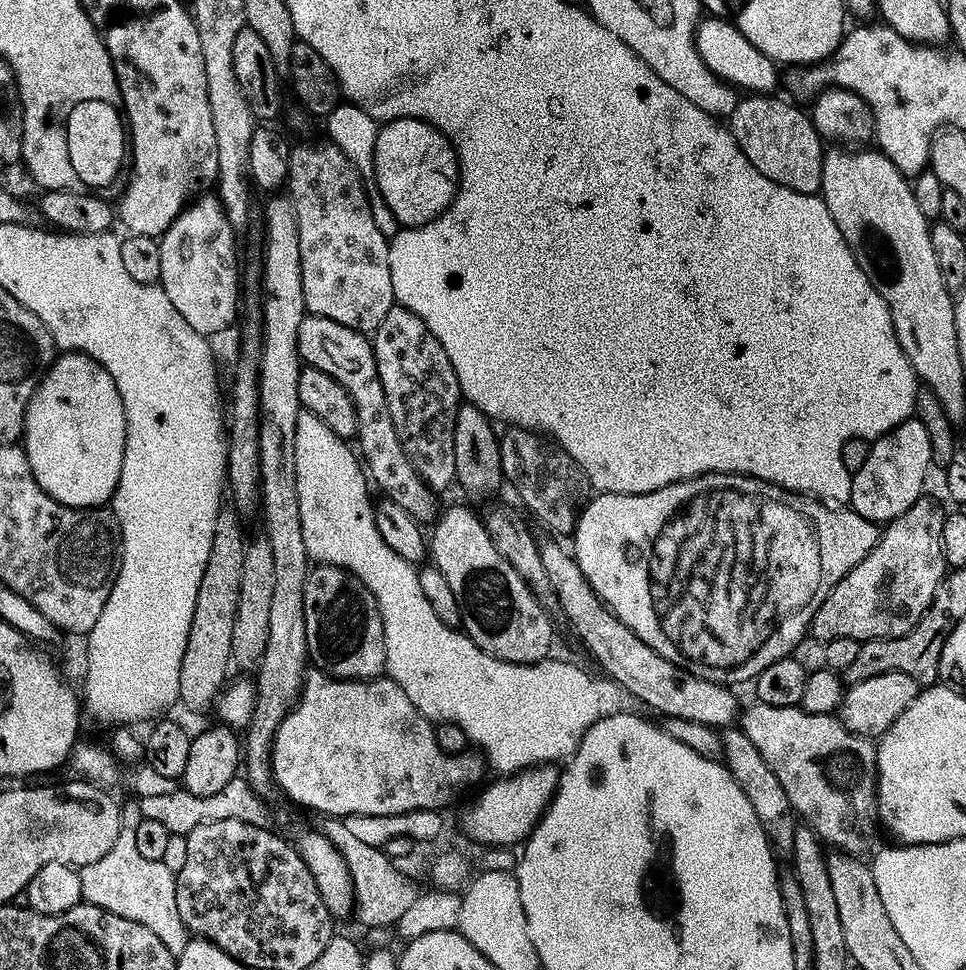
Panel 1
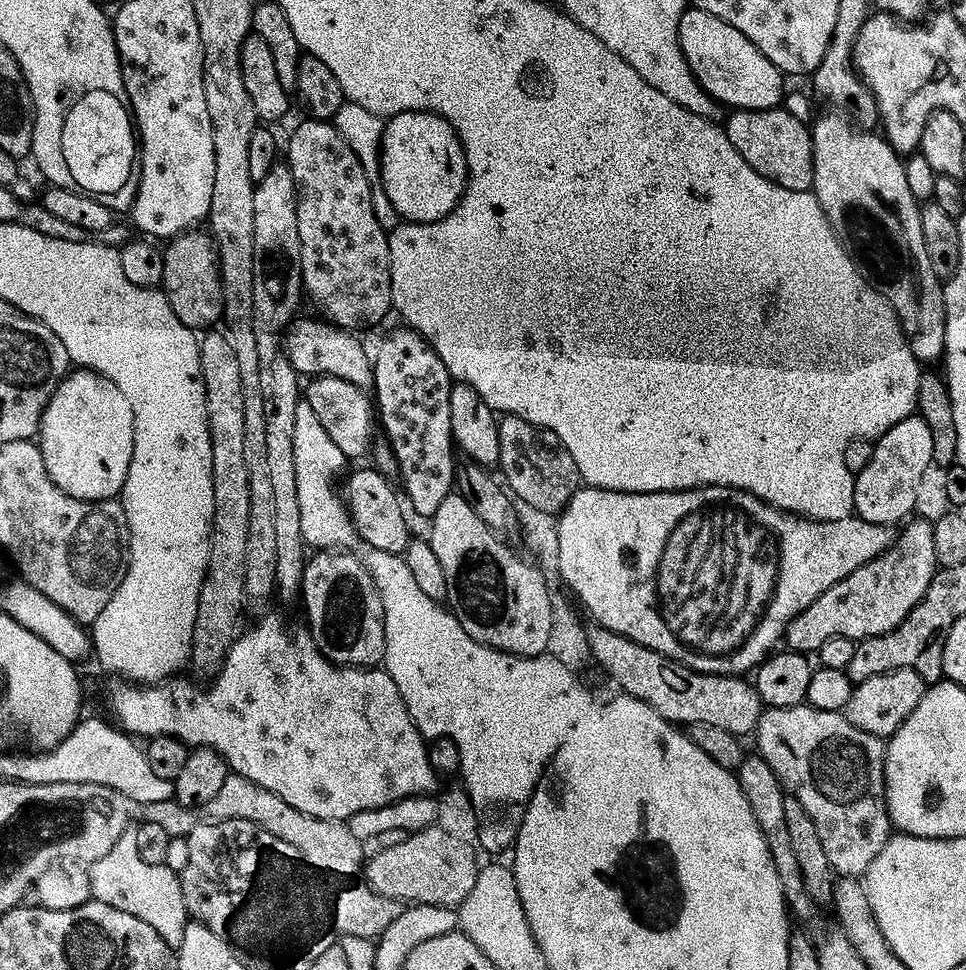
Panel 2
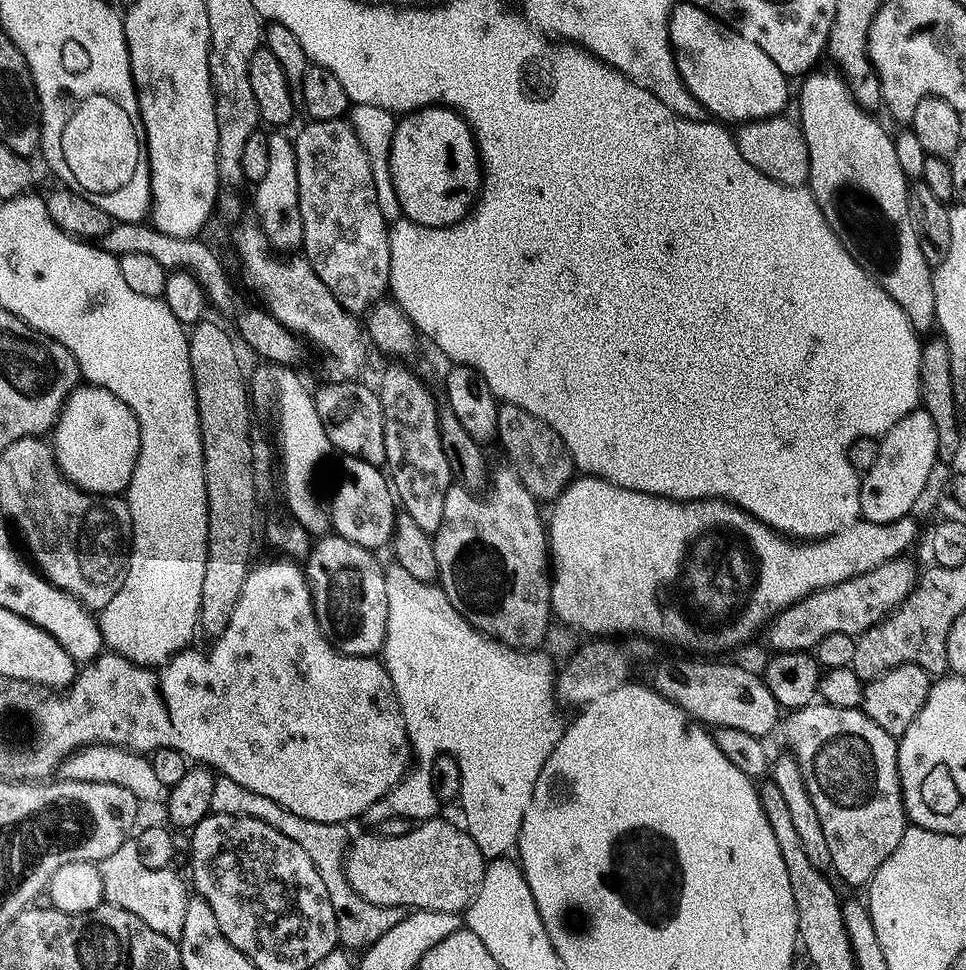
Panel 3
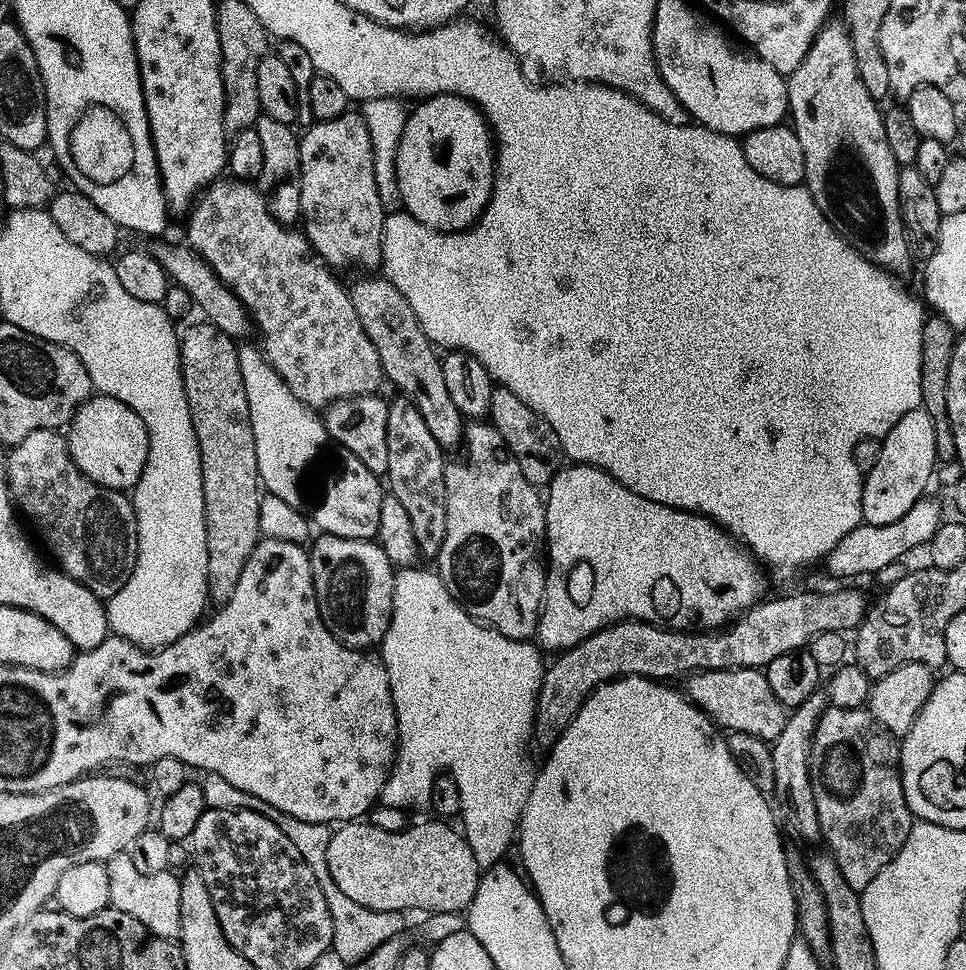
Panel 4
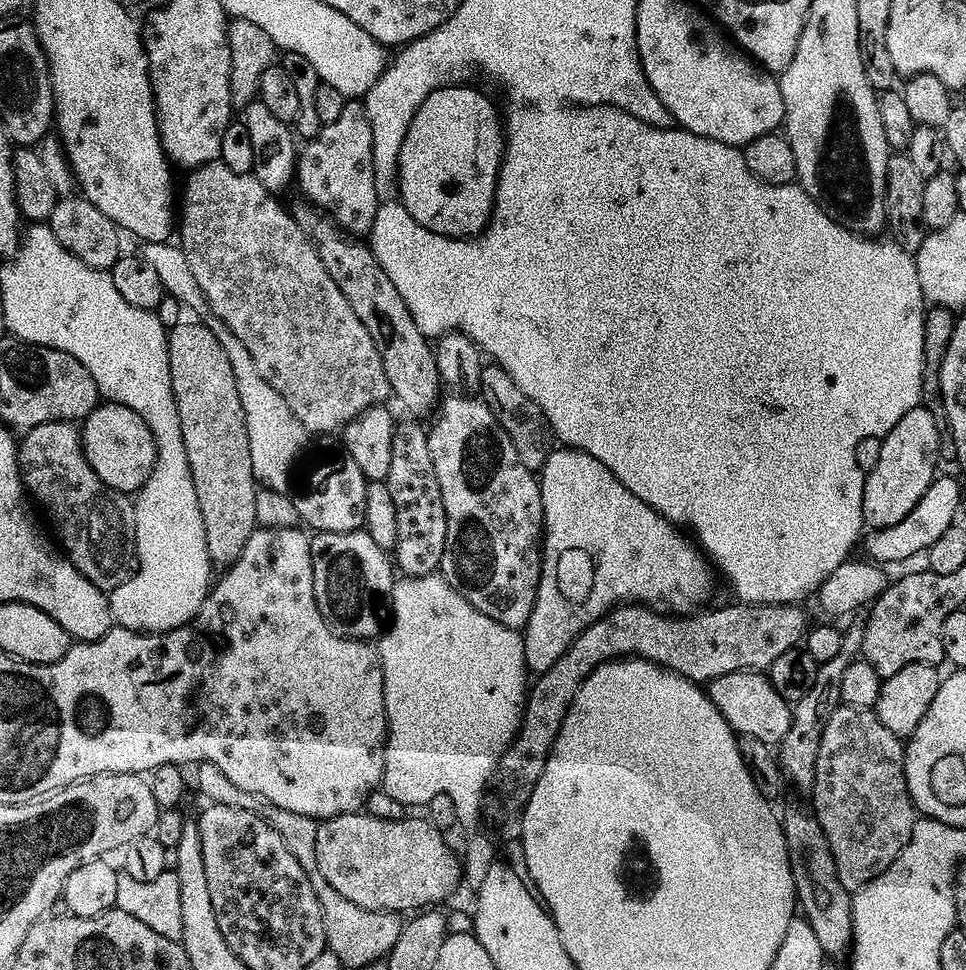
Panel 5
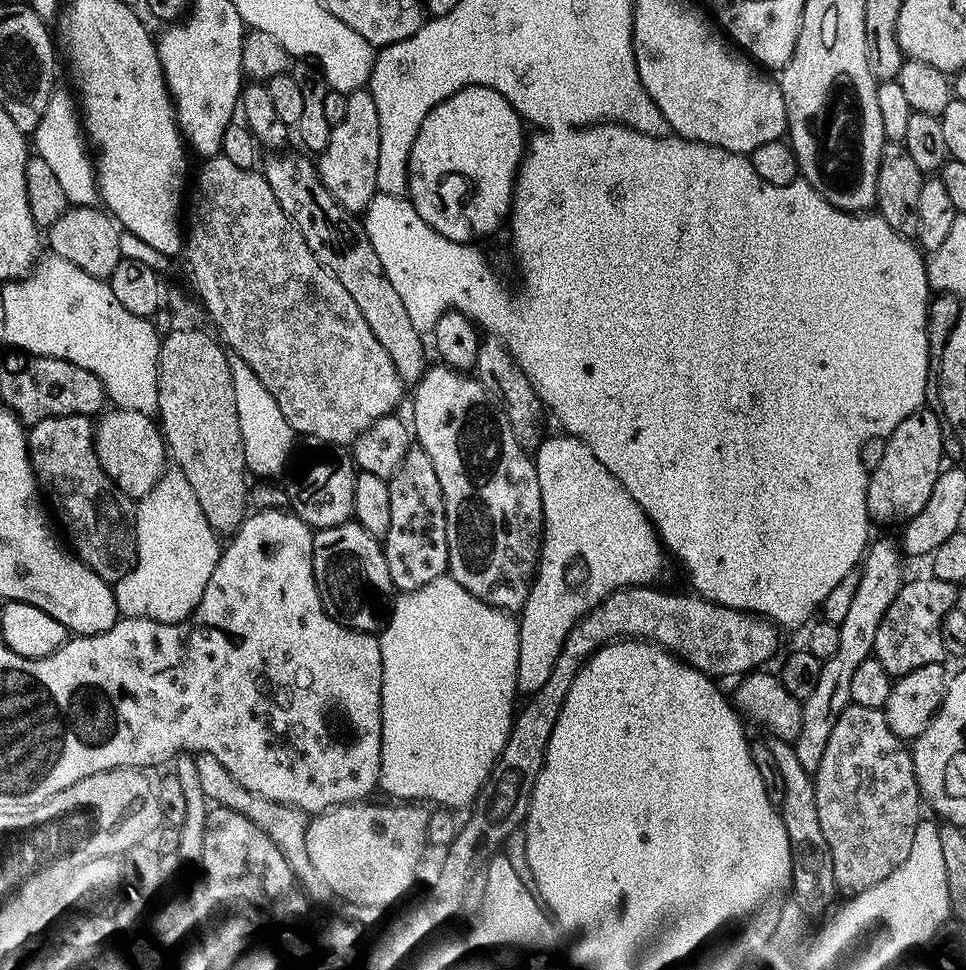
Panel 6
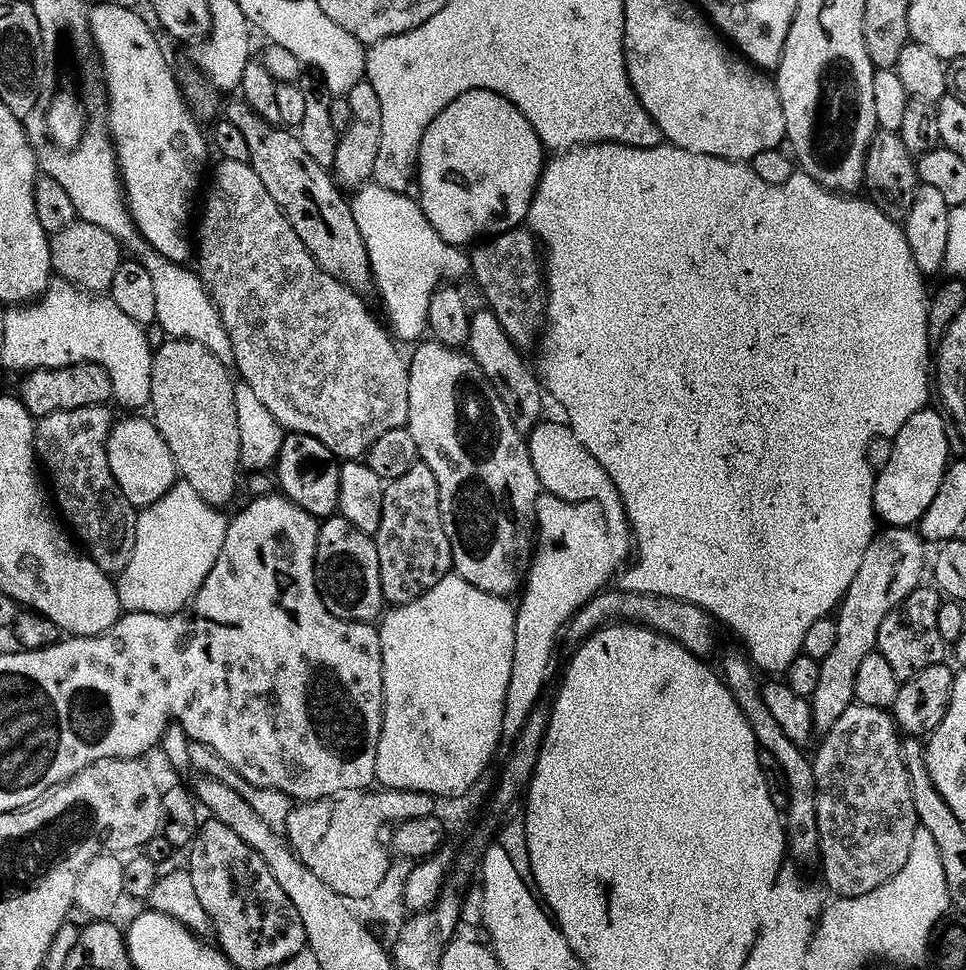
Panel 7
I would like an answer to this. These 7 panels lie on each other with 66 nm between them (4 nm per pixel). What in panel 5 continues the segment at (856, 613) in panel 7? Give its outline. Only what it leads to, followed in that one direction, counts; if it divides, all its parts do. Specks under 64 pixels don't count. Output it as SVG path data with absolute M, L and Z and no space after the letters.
M861 625L846 628L843 631L840 652L831 660L821 663L813 687L802 696L801 700L793 705L791 726L786 736L779 743L777 750L780 764L784 768L787 778L800 790L811 791L818 756L818 747L821 745L821 736L824 733L825 723L831 718L834 710L841 707L841 686L844 671L861 653L862 640L865 630Z

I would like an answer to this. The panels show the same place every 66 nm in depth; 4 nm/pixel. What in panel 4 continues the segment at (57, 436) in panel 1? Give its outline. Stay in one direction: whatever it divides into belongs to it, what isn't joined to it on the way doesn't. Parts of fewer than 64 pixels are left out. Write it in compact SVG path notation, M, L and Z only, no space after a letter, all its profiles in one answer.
M93 394L72 415L66 428L69 454L72 460L94 483L104 488L119 491L135 489L138 478L146 466L146 454L149 452L149 435L142 418L126 402Z

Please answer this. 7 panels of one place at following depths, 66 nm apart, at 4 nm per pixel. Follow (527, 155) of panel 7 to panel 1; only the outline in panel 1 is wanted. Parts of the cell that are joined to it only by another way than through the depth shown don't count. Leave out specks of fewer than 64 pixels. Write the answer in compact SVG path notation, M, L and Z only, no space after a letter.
M403 116L379 125L374 142L374 178L397 225L417 228L438 219L459 189L460 165L448 137L427 120Z

